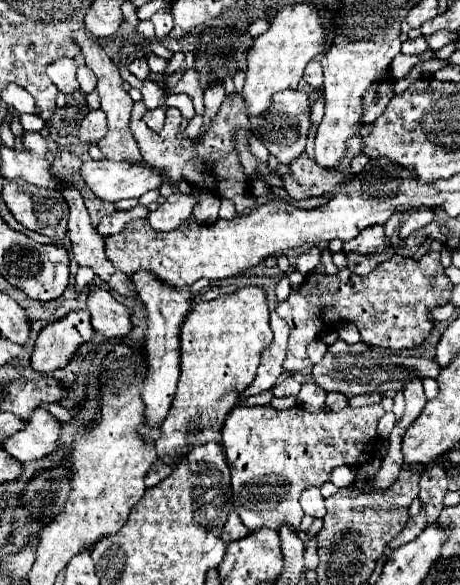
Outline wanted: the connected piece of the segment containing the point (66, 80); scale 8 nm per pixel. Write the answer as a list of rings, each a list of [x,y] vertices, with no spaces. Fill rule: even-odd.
[[[61,59],[61,61],[55,61],[47,67],[49,79],[59,87],[59,91],[63,91],[67,95],[79,89],[79,83],[75,79],[75,71],[77,71],[77,65],[73,59]]]

